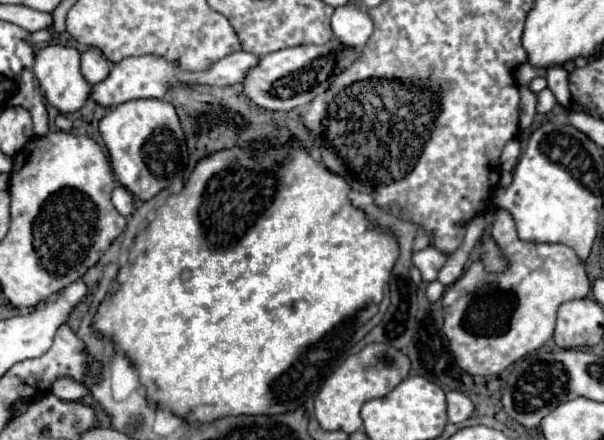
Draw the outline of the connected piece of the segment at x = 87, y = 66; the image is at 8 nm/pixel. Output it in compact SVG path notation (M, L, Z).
M87 50L81 56L81 74L89 84L99 84L101 80L105 80L109 76L109 68L109 60L97 50Z

